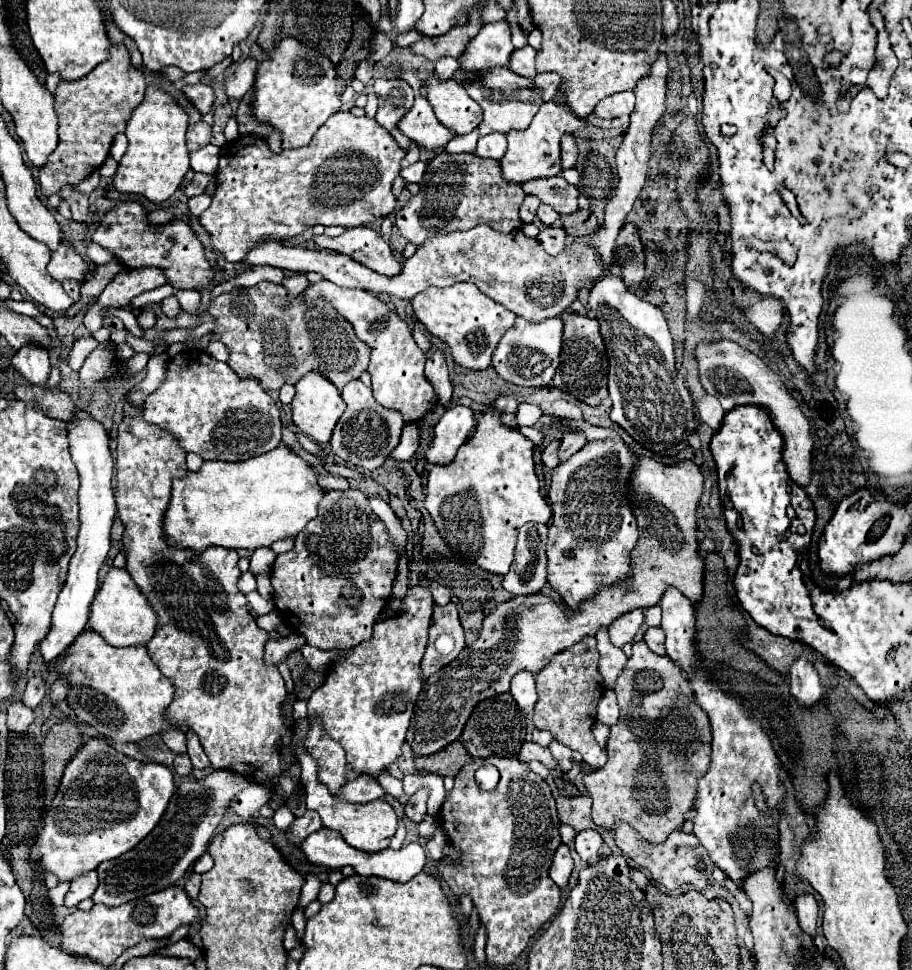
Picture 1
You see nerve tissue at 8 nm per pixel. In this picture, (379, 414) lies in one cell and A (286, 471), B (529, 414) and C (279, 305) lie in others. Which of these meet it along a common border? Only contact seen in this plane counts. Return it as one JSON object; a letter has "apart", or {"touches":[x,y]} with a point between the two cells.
{"A":"apart","B":"apart","C":{"touches":[348,382]}}

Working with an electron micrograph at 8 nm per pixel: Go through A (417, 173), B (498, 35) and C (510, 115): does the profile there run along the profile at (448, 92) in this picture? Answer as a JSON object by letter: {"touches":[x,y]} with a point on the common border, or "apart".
{"A":"apart","B":{"touches":[457,81]},"C":{"touches":[482,117]}}

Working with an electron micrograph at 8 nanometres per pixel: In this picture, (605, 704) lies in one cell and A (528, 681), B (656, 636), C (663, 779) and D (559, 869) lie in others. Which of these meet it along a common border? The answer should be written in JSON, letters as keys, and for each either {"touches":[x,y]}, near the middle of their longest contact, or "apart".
{"A":"apart","B":"apart","C":{"touches":[618,707]},"D":"apart"}

